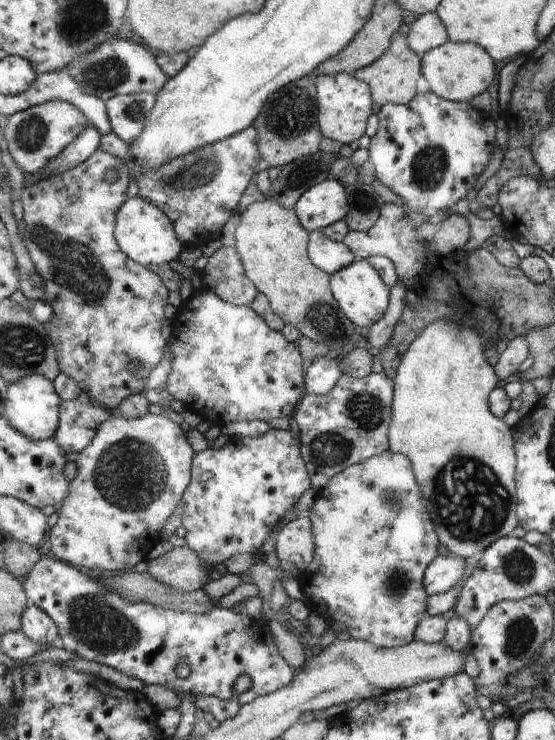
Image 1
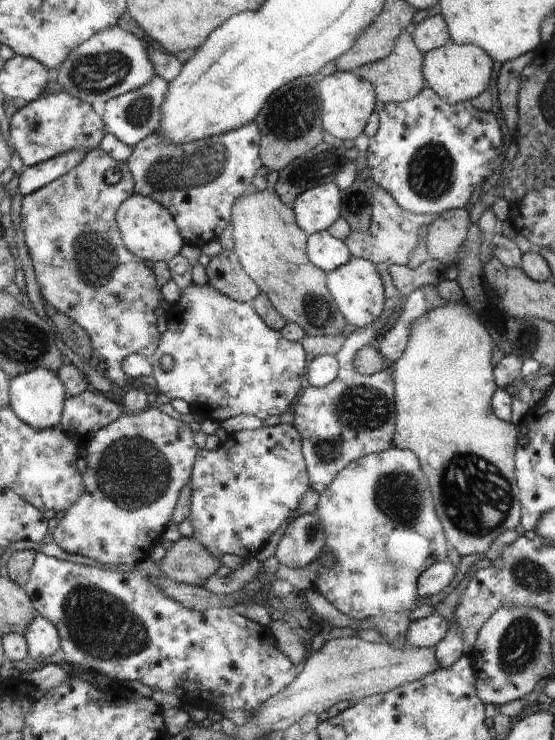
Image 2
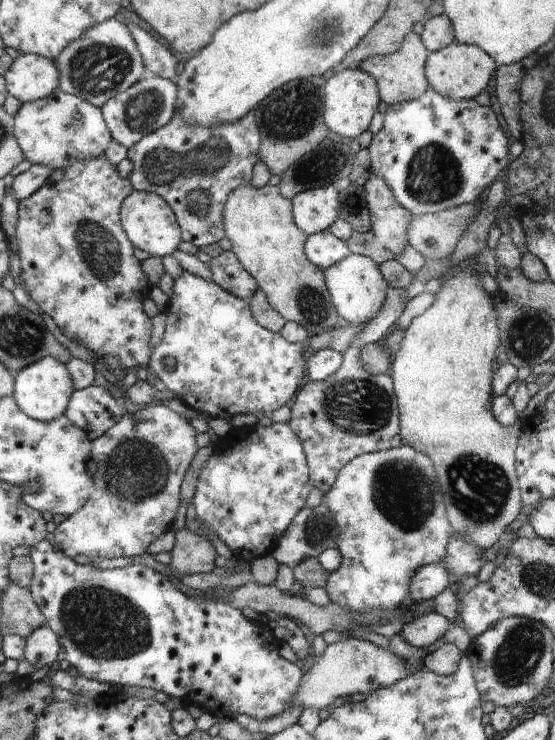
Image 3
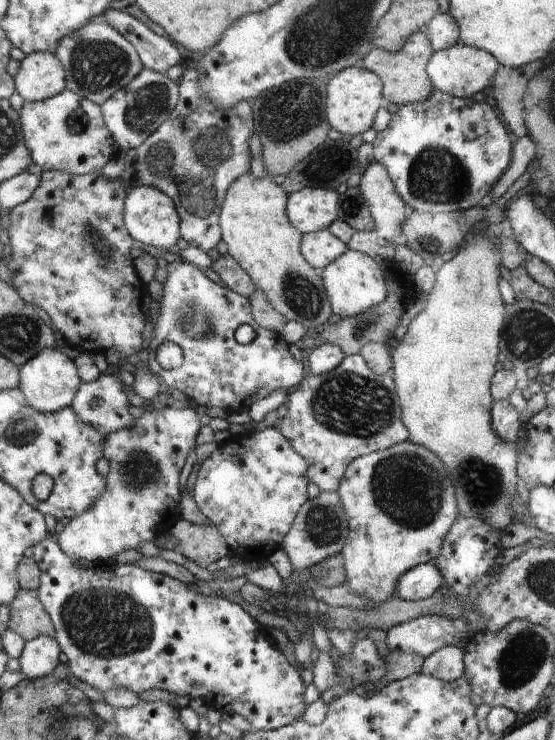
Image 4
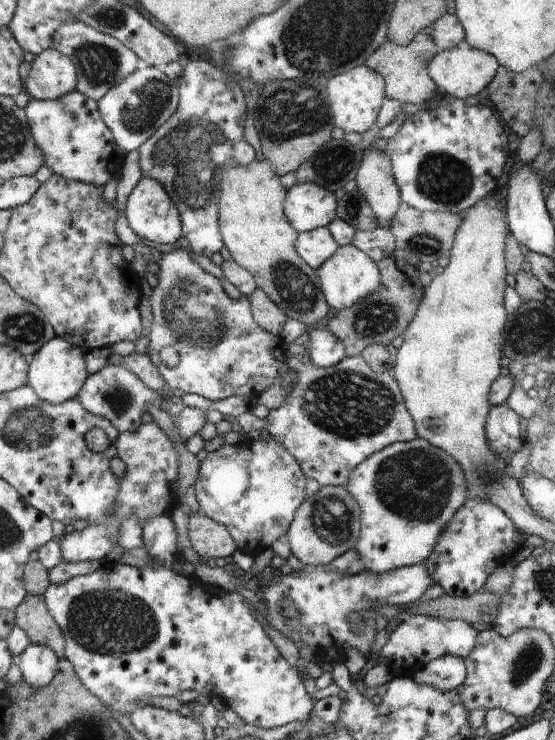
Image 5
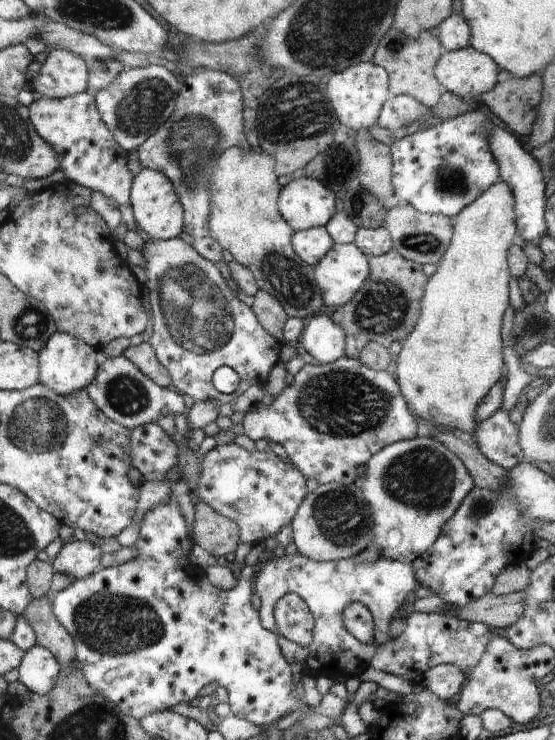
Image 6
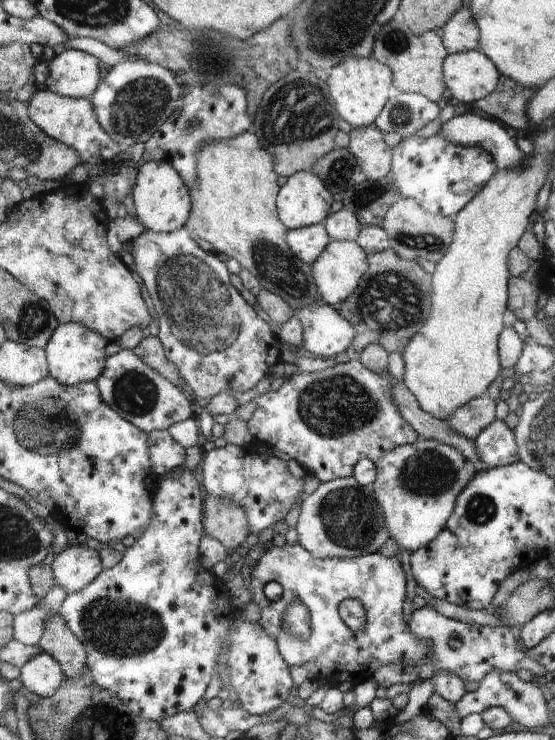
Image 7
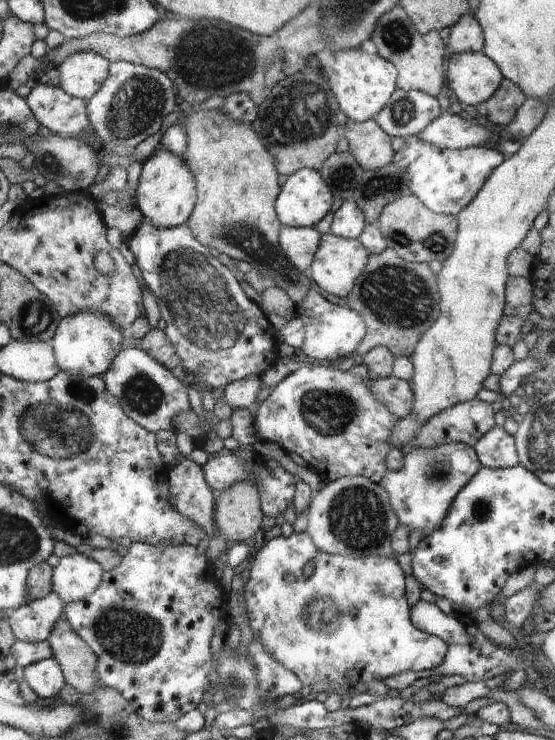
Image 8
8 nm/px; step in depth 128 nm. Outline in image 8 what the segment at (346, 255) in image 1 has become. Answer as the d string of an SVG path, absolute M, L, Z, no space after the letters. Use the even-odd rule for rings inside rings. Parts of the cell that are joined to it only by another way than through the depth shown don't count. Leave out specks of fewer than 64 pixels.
M283 226L280 246L293 267L306 273L306 270L311 270L310 264L316 258L322 236L314 228Z

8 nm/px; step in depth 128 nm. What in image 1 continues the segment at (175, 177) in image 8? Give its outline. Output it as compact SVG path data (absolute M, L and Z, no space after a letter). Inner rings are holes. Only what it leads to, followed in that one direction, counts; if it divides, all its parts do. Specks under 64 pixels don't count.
M130 195L124 206L118 211L117 218L117 239L121 251L126 253L133 261L140 264L161 264L169 263L171 260L178 260L184 245L176 236L172 221L161 208L136 196Z

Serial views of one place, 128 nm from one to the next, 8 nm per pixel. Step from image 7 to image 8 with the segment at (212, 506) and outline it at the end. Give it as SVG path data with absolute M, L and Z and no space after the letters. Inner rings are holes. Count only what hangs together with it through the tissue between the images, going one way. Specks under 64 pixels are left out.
M252 481L234 483L216 499L216 530L232 544L246 542L260 530L264 512L261 496Z

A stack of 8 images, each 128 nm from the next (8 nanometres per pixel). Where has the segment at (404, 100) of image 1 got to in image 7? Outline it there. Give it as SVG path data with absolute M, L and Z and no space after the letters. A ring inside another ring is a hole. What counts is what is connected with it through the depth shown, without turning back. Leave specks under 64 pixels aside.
M400 10L381 28L372 56L392 69L393 92L420 93L437 103L447 87L444 86L445 44L440 42L436 31L425 32L422 36L415 34L404 22Z

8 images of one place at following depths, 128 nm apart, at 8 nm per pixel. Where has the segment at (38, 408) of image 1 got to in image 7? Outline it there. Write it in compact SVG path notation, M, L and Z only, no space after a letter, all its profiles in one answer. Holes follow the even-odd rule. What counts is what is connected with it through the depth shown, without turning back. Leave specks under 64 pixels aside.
M61 323L47 346L51 374L67 385L97 381L105 374L110 358L106 348L110 342L103 334L88 328L84 323Z

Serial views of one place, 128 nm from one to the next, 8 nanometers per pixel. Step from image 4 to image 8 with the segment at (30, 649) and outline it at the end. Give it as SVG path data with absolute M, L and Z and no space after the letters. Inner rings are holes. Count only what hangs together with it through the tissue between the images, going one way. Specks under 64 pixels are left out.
M55 656L26 667L25 679L41 698L60 696L68 684L65 669Z

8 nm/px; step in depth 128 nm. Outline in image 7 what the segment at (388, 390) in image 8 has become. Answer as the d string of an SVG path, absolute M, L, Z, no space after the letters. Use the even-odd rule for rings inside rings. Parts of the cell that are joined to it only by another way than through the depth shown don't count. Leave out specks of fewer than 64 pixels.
M397 382L393 388L393 400L401 415L416 430L419 438L442 441L456 447L466 460L473 462L477 472L487 468L478 456L475 440L454 432L443 419L434 418L419 407L416 397L403 382Z

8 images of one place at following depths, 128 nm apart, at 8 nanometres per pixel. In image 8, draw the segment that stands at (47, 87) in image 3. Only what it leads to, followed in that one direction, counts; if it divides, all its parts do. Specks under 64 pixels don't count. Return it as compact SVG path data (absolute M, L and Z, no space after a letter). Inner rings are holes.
M79 52L58 68L61 86L75 97L91 101L111 73L111 60L99 52Z

